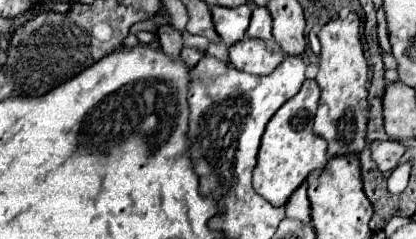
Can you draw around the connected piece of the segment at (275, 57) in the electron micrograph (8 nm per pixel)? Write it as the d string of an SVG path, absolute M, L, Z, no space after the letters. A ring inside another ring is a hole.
M244 38L230 48L230 64L236 70L266 76L276 70L276 66L284 60L282 48L272 40L258 40L258 38Z

